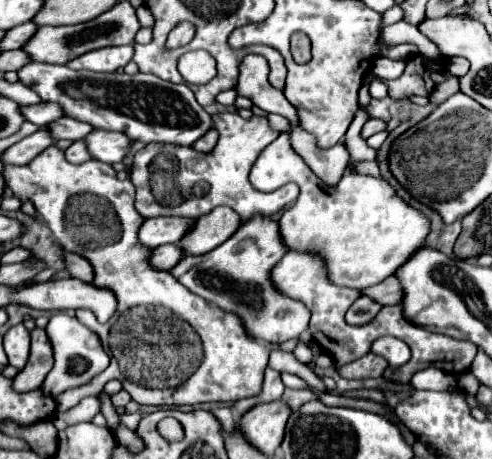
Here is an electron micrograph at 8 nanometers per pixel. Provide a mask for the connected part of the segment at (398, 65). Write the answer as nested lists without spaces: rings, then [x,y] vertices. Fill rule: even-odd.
[[[376,58],[374,64],[372,64],[372,72],[374,76],[378,78],[384,78],[384,80],[392,80],[392,78],[398,78],[402,72],[404,72],[404,62],[402,60],[392,60],[392,58]]]

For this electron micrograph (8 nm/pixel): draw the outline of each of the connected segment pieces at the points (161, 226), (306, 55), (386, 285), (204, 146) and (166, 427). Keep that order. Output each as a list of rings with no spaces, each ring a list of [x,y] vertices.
[[[160,216],[160,218],[146,218],[142,228],[138,230],[138,240],[146,248],[156,248],[162,244],[176,244],[186,230],[190,230],[194,220],[180,220],[174,216]]]
[[[296,32],[292,36],[292,56],[298,64],[306,64],[312,60],[312,46],[310,40],[306,40],[304,32]]]
[[[390,276],[390,278],[382,280],[376,286],[364,288],[362,294],[368,296],[368,298],[372,298],[372,300],[376,300],[382,306],[386,306],[386,304],[398,304],[398,300],[400,300],[400,284],[398,284],[398,280],[394,280]]]
[[[210,128],[204,136],[200,136],[200,138],[194,142],[192,148],[196,148],[198,152],[210,152],[210,150],[214,148],[216,140],[218,140],[218,132],[216,132],[216,128]]]
[[[164,418],[158,422],[158,432],[164,436],[168,442],[180,442],[184,438],[182,424],[176,418]]]

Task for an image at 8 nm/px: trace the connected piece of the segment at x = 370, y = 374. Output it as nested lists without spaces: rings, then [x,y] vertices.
[[[368,352],[366,356],[350,364],[344,364],[336,370],[342,378],[380,378],[386,372],[386,368],[388,368],[388,362],[382,356]]]

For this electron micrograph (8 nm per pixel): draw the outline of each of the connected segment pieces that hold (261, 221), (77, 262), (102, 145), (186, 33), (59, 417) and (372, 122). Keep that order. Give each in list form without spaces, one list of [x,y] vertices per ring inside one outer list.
[[[254,216],[242,224],[224,244],[202,256],[182,256],[170,274],[184,284],[190,292],[208,300],[210,304],[238,314],[248,334],[264,342],[284,342],[298,338],[310,322],[310,312],[298,300],[278,296],[270,284],[270,266],[286,254],[284,242],[278,232],[278,222],[266,216]]]
[[[64,252],[64,266],[66,266],[66,270],[70,272],[72,278],[78,278],[78,280],[84,280],[84,282],[92,282],[94,280],[92,264],[86,258],[78,256],[78,254]]]
[[[92,130],[84,138],[84,144],[86,144],[92,160],[114,164],[114,162],[120,162],[126,156],[130,140],[126,138],[126,134],[120,134],[120,132]]]
[[[180,22],[170,34],[168,34],[168,40],[166,40],[166,48],[168,50],[174,50],[174,48],[180,48],[184,44],[188,44],[194,36],[194,26],[190,22]]]
[[[90,396],[90,398],[80,400],[74,408],[66,410],[64,414],[62,412],[56,412],[52,416],[52,424],[56,426],[56,430],[64,430],[66,426],[78,424],[78,422],[92,422],[94,414],[98,414],[98,412],[100,412],[98,398],[96,396]]]
[[[368,118],[368,122],[364,124],[364,128],[362,128],[362,138],[368,138],[368,136],[372,136],[372,134],[376,134],[376,132],[382,132],[386,128],[386,124],[382,122],[382,120],[378,120],[378,118]]]

